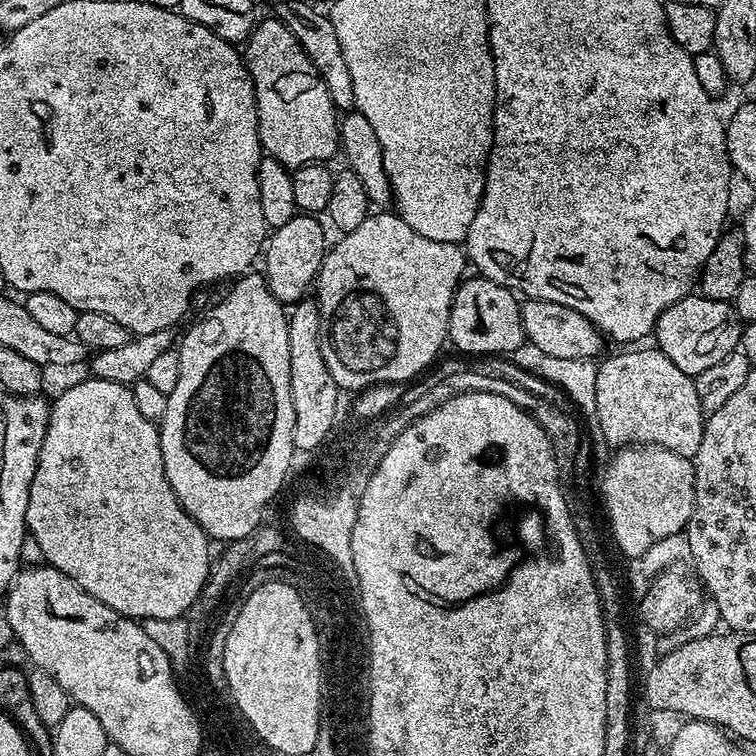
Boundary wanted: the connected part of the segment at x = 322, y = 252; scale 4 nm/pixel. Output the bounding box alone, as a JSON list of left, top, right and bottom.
[262,214,326,306]

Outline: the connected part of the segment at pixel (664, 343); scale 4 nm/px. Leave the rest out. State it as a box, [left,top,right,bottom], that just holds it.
[655,294,742,378]

